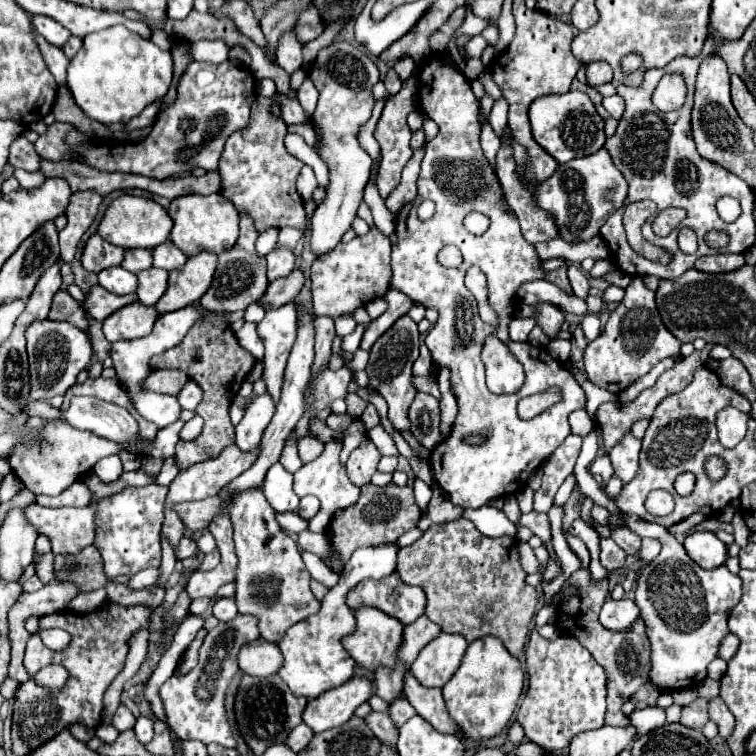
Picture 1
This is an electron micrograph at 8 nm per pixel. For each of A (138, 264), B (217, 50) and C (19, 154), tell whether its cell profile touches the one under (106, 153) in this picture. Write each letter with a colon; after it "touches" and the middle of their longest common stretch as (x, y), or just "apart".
A: apart
B: touches (209, 62)
C: touches (37, 151)

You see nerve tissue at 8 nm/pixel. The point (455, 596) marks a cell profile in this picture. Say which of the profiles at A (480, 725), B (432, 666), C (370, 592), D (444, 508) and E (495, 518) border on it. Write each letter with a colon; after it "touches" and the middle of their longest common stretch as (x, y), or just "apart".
A: touches (501, 642)
B: touches (456, 633)
C: touches (414, 585)
D: touches (441, 522)
E: touches (483, 533)

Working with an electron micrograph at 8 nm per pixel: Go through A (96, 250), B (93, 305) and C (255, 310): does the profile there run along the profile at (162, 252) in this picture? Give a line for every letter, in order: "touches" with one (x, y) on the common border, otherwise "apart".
A: apart
B: apart
C: apart

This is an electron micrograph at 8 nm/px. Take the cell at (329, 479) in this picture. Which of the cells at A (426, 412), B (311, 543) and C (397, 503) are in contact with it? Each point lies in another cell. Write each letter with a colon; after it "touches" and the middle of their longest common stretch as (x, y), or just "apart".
A: apart
B: touches (315, 531)
C: touches (341, 509)

